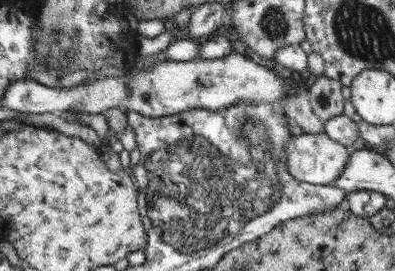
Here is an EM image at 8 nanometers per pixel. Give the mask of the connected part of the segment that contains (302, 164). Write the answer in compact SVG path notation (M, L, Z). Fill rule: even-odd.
M324 133L291 136L288 138L284 150L286 173L291 178L299 179L305 183L327 186L343 170L351 149L332 141Z

